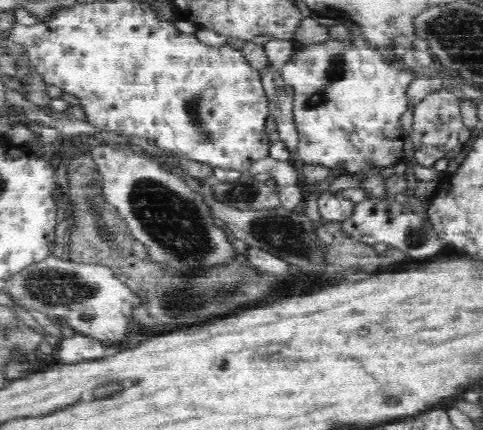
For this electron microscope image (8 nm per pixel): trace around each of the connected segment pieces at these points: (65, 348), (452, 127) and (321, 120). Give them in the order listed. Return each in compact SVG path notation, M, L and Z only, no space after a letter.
M74 336L74 338L62 339L58 343L58 356L64 364L78 364L88 360L102 360L104 358L104 344L88 338L88 336Z
M442 88L427 94L413 106L411 140L414 144L415 160L424 168L432 168L440 158L448 157L450 152L458 152L461 148L458 136L460 136L460 130L464 128L464 122L458 104L459 99L456 95Z
M346 21L344 25L352 31L352 40L329 40L324 44L302 46L302 50L283 65L281 75L284 82L294 90L293 119L298 134L299 158L305 164L320 164L338 169L341 173L354 174L367 171L368 166L386 168L402 160L404 142L400 118L408 111L406 89L416 75L392 65L392 59L384 58L376 46L366 41L362 30L355 23Z

